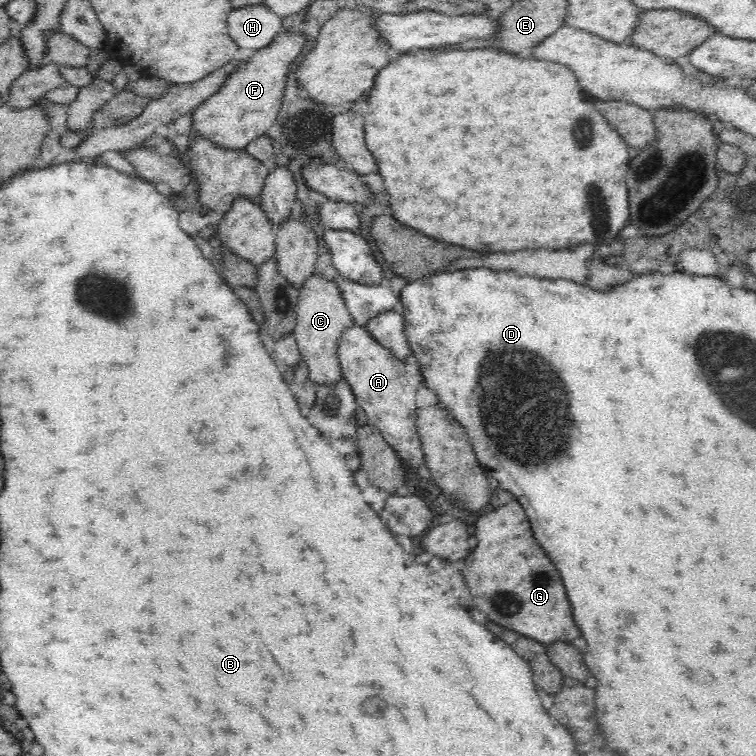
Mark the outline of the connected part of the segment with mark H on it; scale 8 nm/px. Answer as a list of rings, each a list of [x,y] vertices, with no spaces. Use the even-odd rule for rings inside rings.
[[[246,4],[227,18],[228,32],[240,48],[260,50],[268,46],[280,33],[284,20],[265,4]]]

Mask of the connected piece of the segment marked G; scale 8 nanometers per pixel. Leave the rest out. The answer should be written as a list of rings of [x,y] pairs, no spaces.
[[[514,498],[508,504],[504,504],[502,508],[482,516],[476,522],[478,546],[476,546],[476,550],[471,550],[470,556],[464,560],[466,566],[464,566],[462,574],[466,578],[466,584],[470,586],[470,592],[474,596],[476,606],[492,622],[506,626],[506,628],[519,632],[528,638],[536,639],[545,646],[556,642],[556,640],[570,642],[574,638],[580,638],[580,630],[572,618],[572,606],[568,602],[566,588],[562,584],[562,578],[560,578],[556,566],[550,562],[546,552],[536,542],[526,514],[523,506]]]

